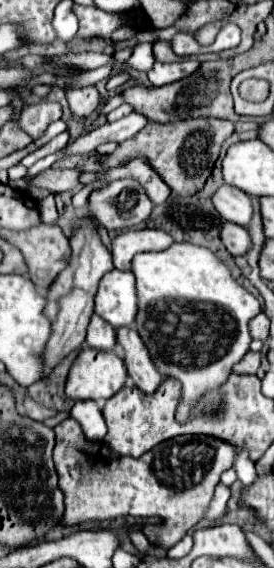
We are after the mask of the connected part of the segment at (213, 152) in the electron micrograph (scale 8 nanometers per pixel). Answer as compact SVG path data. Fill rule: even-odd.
M195 118L195 120L183 120L183 122L171 122L167 124L155 124L149 122L135 138L123 142L113 154L99 156L105 168L117 168L125 162L125 158L145 158L149 166L163 176L163 182L171 188L171 192L179 196L197 194L203 190L207 178L211 176L211 170L219 158L223 142L233 134L235 126L229 120L215 120L215 118Z

